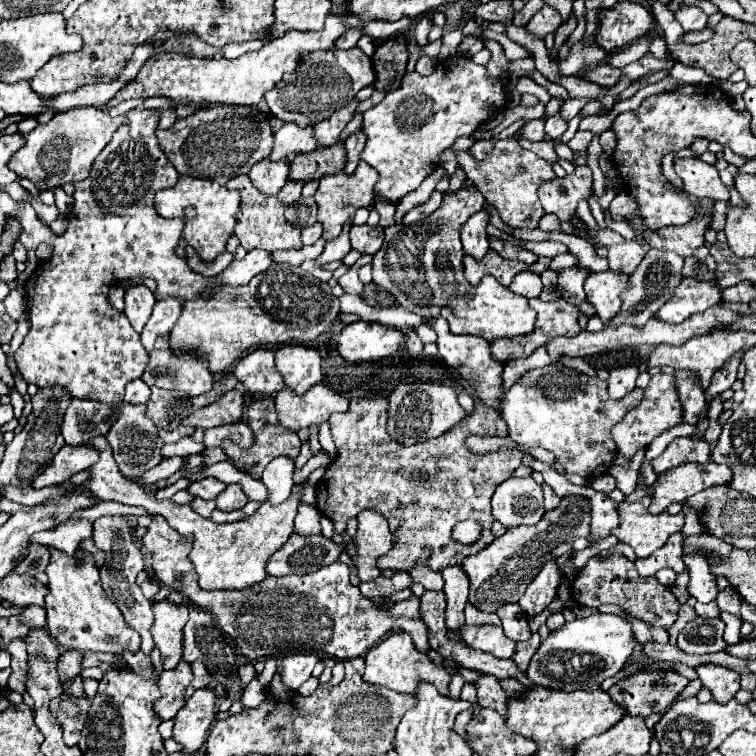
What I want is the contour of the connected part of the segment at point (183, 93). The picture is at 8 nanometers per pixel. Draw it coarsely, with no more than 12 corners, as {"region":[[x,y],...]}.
{"region":[[340,14],[236,60],[158,52],[108,100],[258,104],[300,52],[332,50]]}

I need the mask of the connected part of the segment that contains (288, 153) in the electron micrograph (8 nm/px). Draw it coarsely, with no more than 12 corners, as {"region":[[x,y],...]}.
{"region":[[284,124],[270,154],[290,162],[296,154],[316,150],[312,126]]}

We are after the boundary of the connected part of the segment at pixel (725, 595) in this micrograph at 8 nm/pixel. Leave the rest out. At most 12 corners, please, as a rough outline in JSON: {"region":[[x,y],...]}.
{"region":[[734,588],[718,593],[720,610],[740,616],[741,599]]}

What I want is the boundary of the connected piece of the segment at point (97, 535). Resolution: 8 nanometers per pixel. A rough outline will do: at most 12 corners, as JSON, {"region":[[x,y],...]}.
{"region":[[124,516],[94,522],[104,592],[124,622],[154,648],[152,604],[136,576],[144,568]]}

